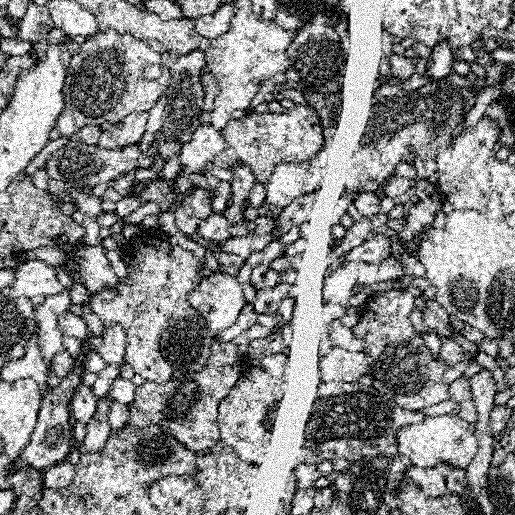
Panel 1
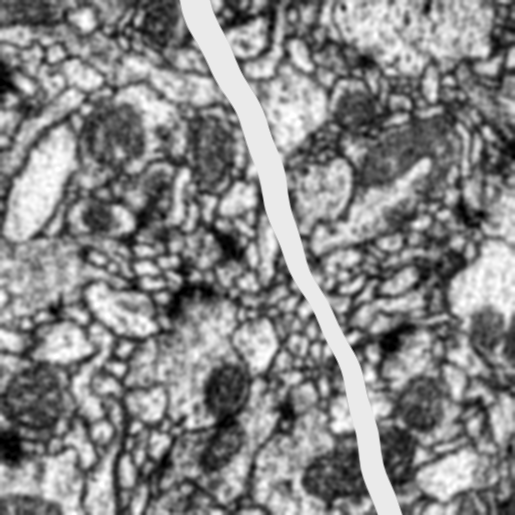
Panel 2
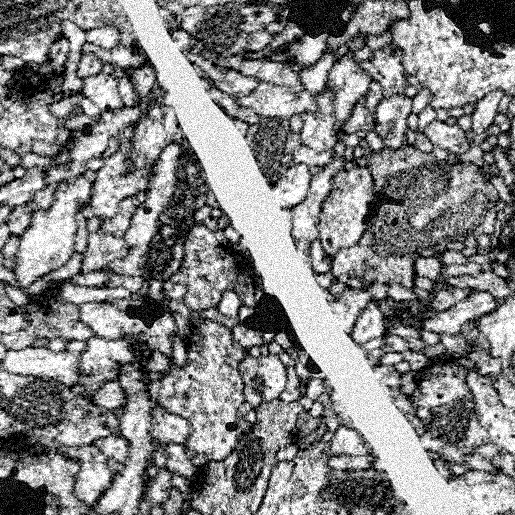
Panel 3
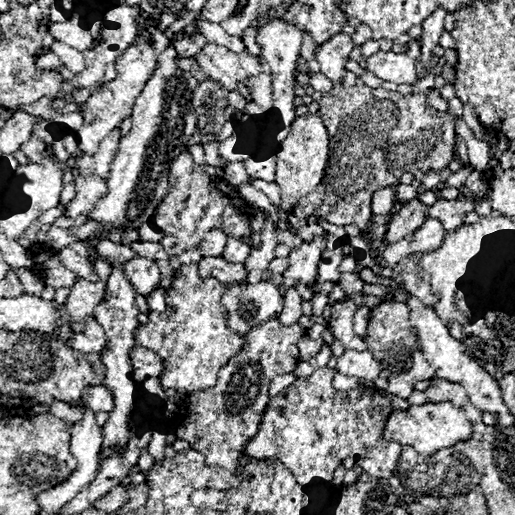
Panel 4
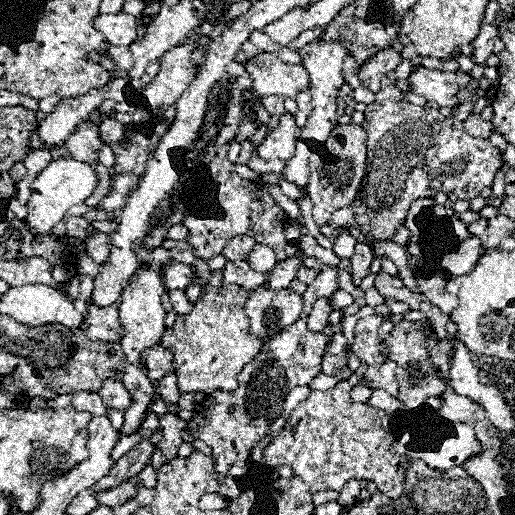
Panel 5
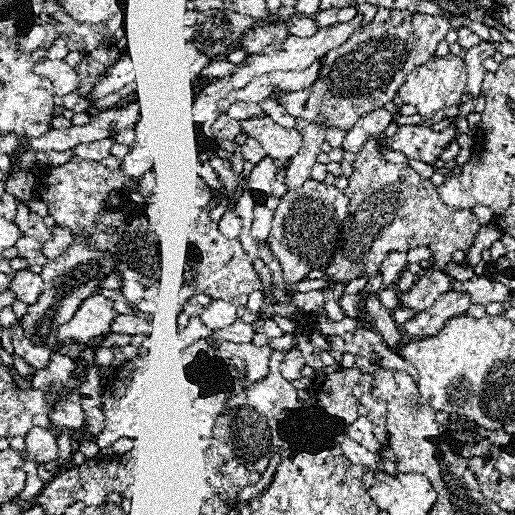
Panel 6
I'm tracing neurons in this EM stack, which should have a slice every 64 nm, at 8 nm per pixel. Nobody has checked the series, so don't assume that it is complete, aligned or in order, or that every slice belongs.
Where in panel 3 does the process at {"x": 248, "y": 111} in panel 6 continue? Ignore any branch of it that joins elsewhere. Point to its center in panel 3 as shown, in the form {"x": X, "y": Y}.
{"x": 230, "y": 82}

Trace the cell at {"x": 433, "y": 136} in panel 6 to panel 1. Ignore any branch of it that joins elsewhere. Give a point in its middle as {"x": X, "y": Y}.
{"x": 403, "y": 69}

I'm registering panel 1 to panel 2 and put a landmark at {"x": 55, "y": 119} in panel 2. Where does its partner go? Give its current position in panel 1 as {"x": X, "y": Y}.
{"x": 44, "y": 60}

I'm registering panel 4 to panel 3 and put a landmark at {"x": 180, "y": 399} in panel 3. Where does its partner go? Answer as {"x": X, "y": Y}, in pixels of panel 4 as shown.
{"x": 158, "y": 340}

